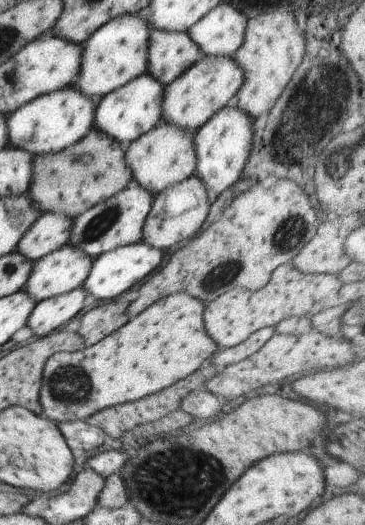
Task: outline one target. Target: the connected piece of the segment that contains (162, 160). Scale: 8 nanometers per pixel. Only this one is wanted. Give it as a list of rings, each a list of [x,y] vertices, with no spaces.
[[[161,119],[150,131],[126,146],[125,160],[133,173],[133,179],[156,196],[193,176],[197,171],[194,136],[190,130],[181,130],[177,125]]]

